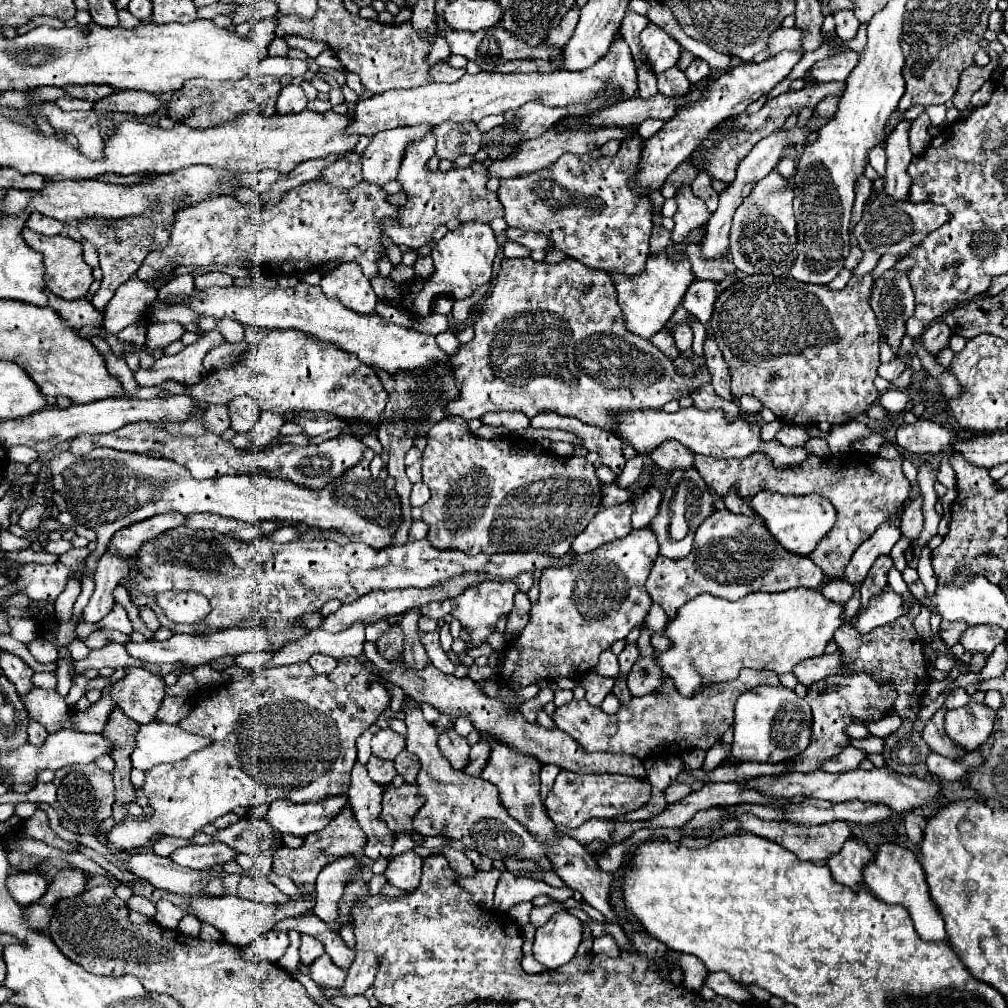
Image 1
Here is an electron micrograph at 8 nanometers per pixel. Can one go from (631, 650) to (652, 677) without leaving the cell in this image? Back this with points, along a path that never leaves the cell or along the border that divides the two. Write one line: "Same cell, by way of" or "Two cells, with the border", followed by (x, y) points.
Two cells, with the border (627, 678), (629, 672), (631, 671), (631, 668), (635, 665), (635, 662), (638, 660), (639, 657)

